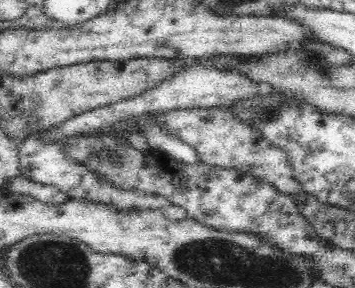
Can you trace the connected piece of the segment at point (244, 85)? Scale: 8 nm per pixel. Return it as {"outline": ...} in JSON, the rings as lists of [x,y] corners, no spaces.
{"outline":[[[199,63],[199,65],[191,65],[185,71],[177,73],[175,77],[167,79],[165,83],[141,93],[139,97],[127,99],[127,101],[119,101],[107,107],[99,107],[99,109],[91,109],[81,115],[71,117],[67,121],[60,123],[51,130],[45,131],[45,138],[52,142],[61,136],[75,136],[79,133],[93,134],[99,128],[117,121],[119,118],[128,118],[129,116],[143,116],[150,112],[168,112],[172,109],[195,109],[195,108],[219,108],[231,110],[231,107],[237,105],[237,101],[247,101],[247,99],[255,99],[259,97],[261,90],[257,82],[249,79],[241,72],[223,71],[218,67],[207,69]]]}

